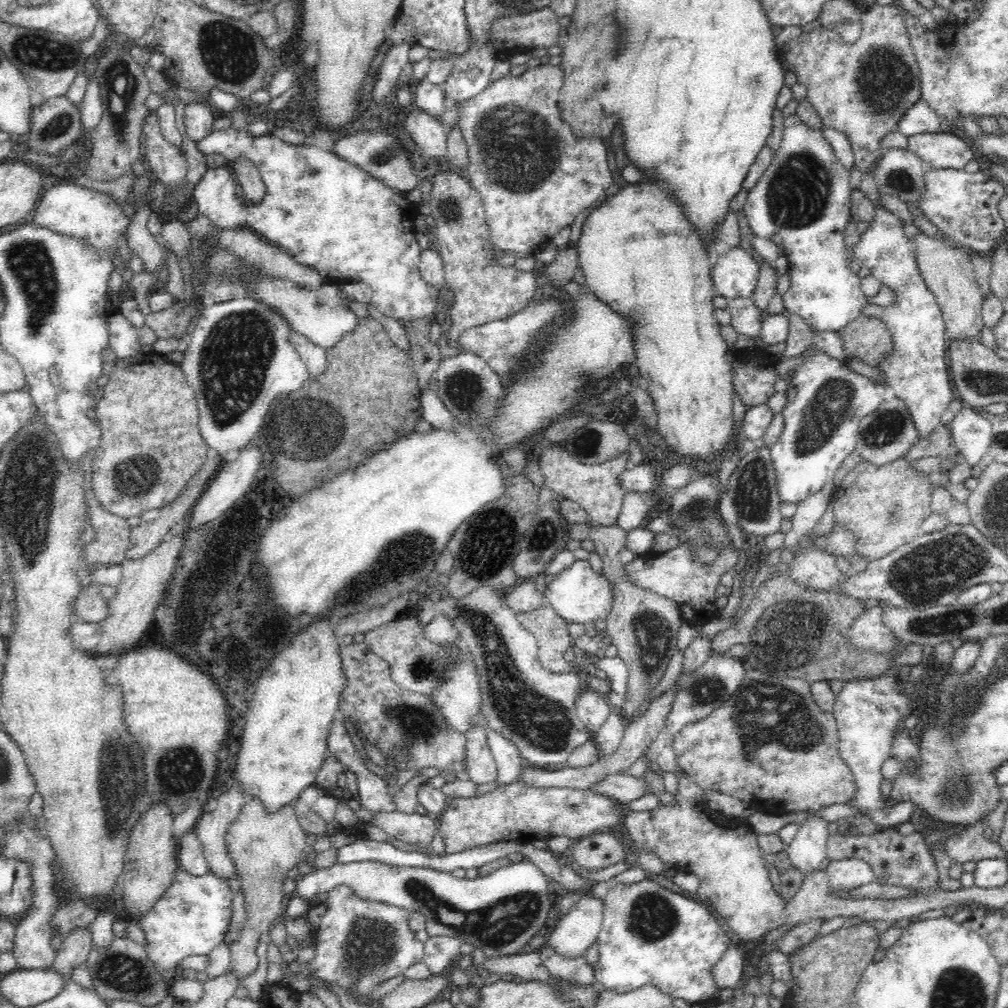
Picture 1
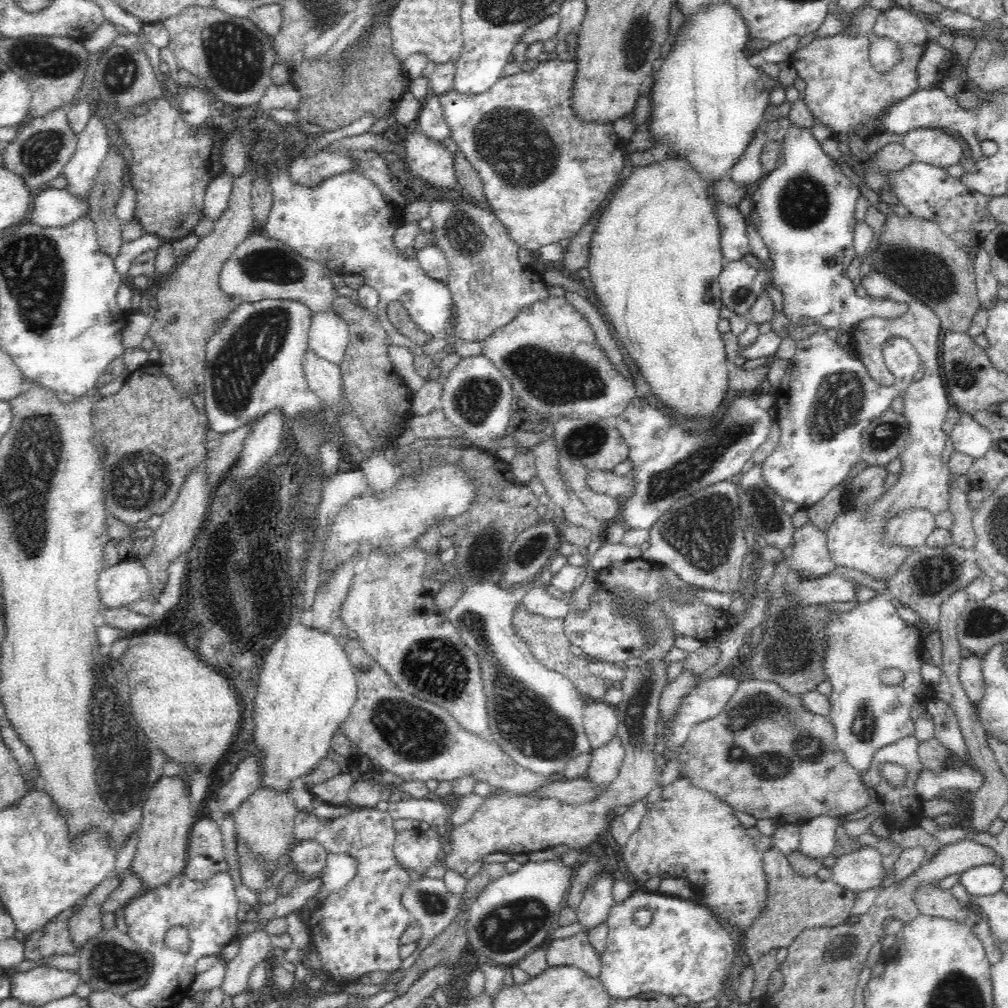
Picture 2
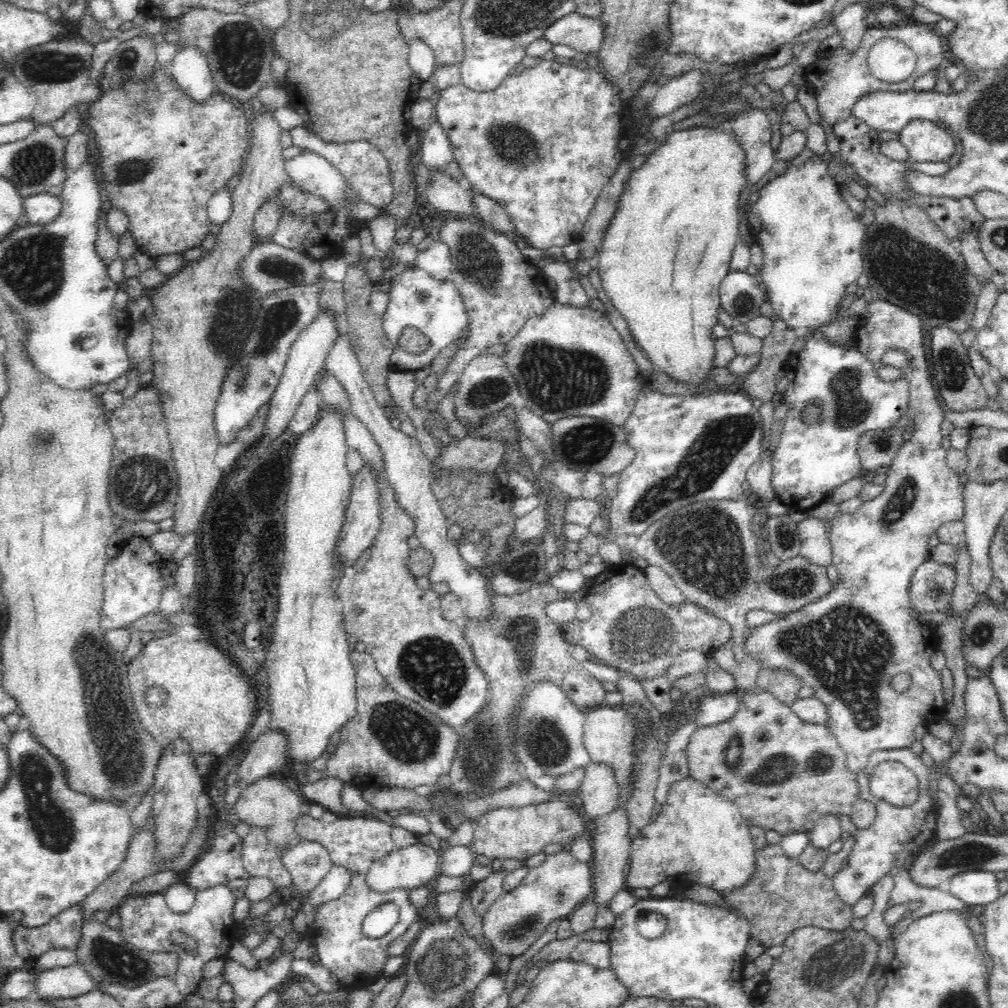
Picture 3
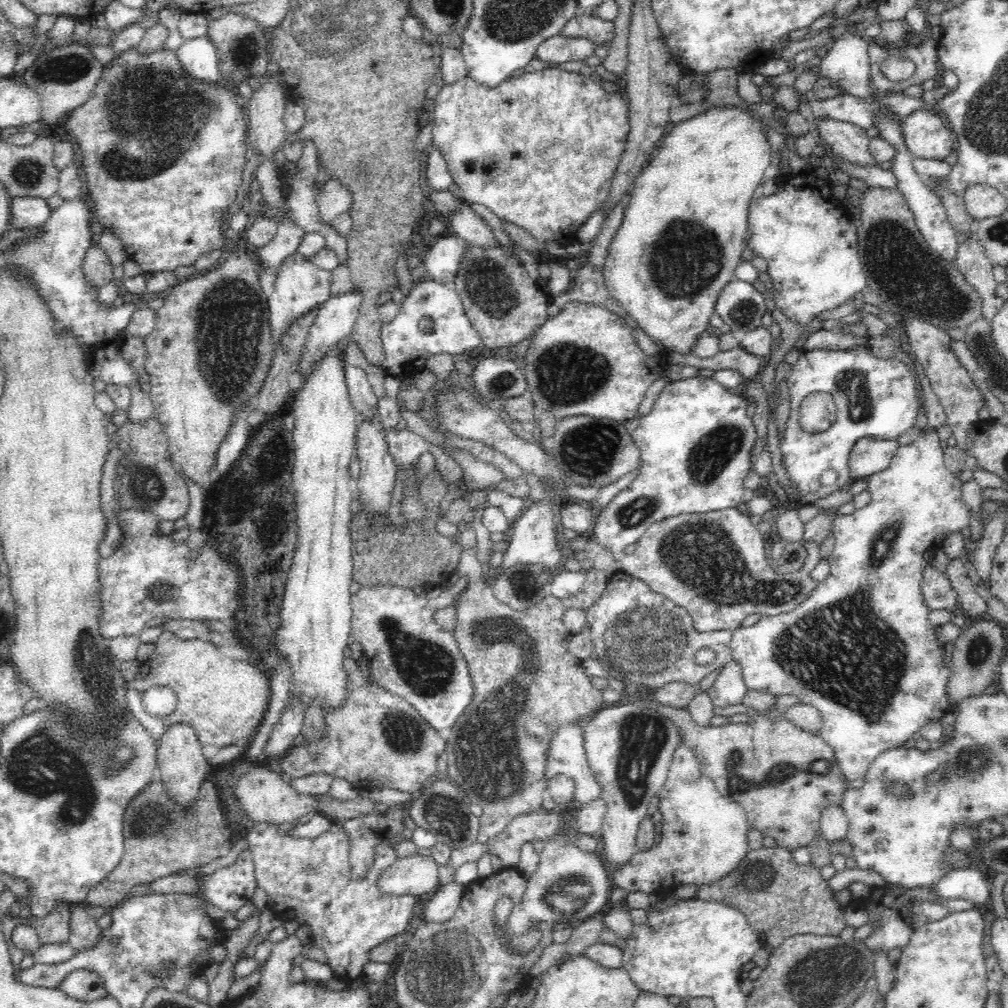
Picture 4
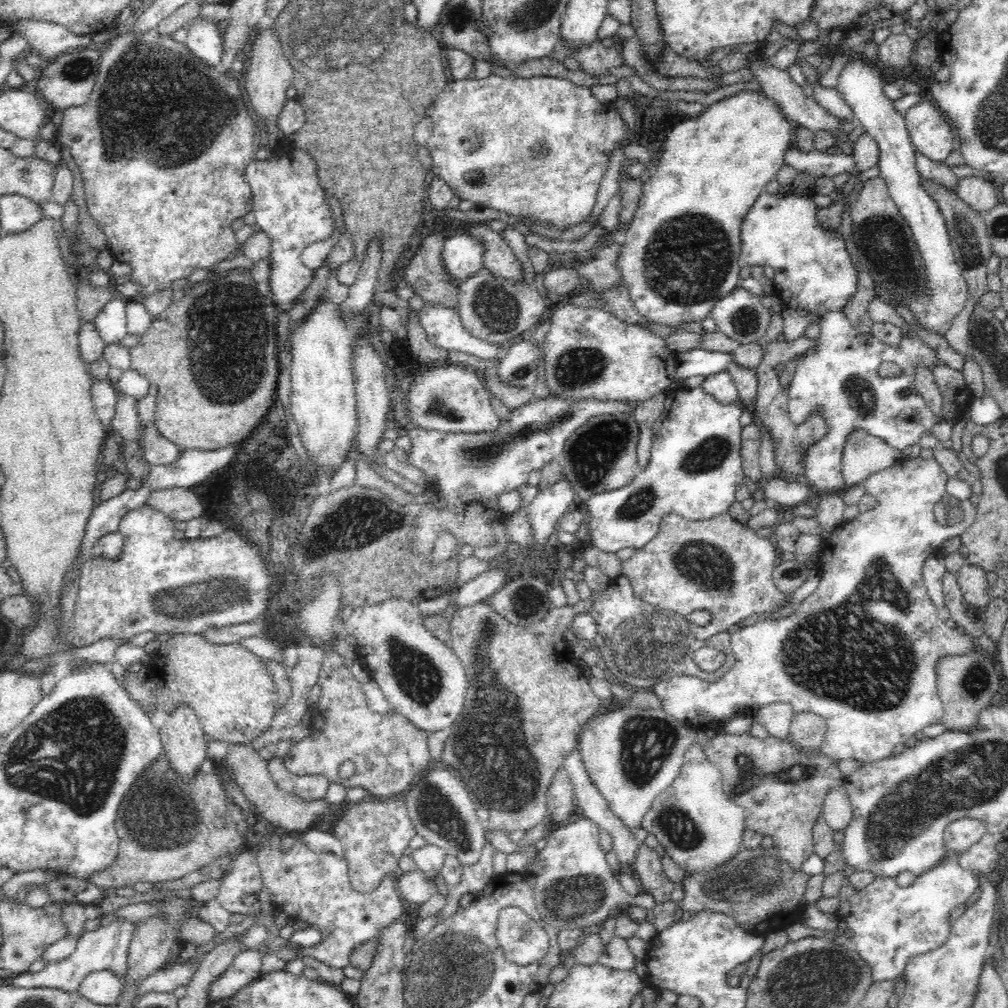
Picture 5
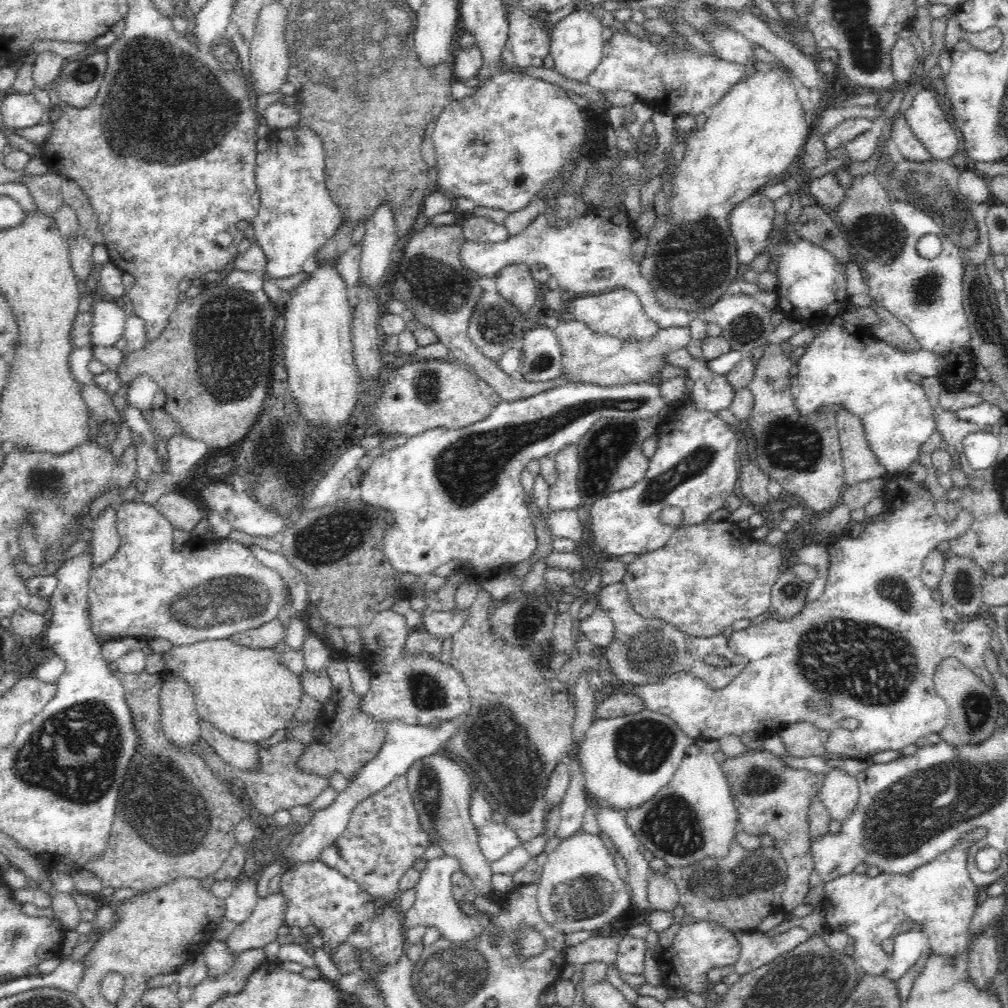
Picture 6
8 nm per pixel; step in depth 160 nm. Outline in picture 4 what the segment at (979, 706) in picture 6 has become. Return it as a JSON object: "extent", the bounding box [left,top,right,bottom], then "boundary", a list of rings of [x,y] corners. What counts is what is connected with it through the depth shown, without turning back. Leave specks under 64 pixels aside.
{"extent":[949,620,1005,713],"boundary":[[[970,620],[970,628],[961,630],[954,640],[954,649],[949,666],[949,712],[956,713],[958,705],[967,696],[982,694],[986,687],[997,683],[1000,662],[1005,655],[1004,630],[996,620]]]}

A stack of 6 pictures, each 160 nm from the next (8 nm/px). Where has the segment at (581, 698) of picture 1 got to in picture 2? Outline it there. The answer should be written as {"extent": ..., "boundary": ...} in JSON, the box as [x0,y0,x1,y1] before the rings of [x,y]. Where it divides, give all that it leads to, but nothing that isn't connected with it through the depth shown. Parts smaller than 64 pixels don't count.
{"extent":[583,701,618,750],"boundary":[[[585,701],[583,727],[591,747],[596,750],[617,734],[618,715],[614,706],[603,701]]]}

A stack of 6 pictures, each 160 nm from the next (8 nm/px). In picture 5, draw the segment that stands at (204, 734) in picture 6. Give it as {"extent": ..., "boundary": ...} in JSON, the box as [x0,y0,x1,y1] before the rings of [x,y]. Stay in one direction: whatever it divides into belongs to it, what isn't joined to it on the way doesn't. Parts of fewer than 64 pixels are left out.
{"extent":[223,744,349,833],"boundary":[[[229,744],[226,755],[223,758],[231,764],[231,768],[227,773],[227,779],[235,779],[235,783],[231,788],[237,795],[241,795],[246,801],[251,803],[252,806],[257,806],[259,812],[261,812],[258,815],[259,819],[262,820],[261,823],[266,822],[269,826],[273,825],[275,829],[279,829],[283,833],[310,829],[312,821],[316,816],[320,816],[320,814],[327,815],[330,812],[340,812],[341,809],[344,814],[349,805],[347,802],[336,805],[326,802],[325,798],[304,800],[299,796],[290,794],[289,791],[283,791],[278,788],[267,769],[267,761],[250,744]]]}

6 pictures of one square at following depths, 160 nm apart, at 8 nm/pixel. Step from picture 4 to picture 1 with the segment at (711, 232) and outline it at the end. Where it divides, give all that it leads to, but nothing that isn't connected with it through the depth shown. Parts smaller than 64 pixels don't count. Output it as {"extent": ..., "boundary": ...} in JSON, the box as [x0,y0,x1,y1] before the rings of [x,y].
{"extent":[576,183,734,464],"boundary":[[[628,183],[621,187],[617,193],[605,197],[602,205],[594,210],[585,220],[581,230],[581,236],[576,242],[578,249],[578,262],[585,276],[586,286],[593,291],[594,296],[607,304],[612,310],[619,312],[621,316],[627,316],[633,326],[633,346],[638,346],[638,372],[639,384],[646,390],[655,404],[658,414],[657,430],[668,442],[670,450],[680,456],[690,456],[696,460],[702,460],[706,464],[712,464],[722,456],[726,450],[726,442],[731,440],[730,428],[734,422],[733,416],[733,382],[730,372],[729,349],[724,337],[720,334],[720,325],[714,317],[714,294],[712,293],[712,279],[710,279],[710,268],[712,262],[705,252],[697,232],[693,226],[683,218],[682,211],[676,209],[675,202],[662,192],[662,189],[655,188],[655,185],[643,185],[642,183]]]}

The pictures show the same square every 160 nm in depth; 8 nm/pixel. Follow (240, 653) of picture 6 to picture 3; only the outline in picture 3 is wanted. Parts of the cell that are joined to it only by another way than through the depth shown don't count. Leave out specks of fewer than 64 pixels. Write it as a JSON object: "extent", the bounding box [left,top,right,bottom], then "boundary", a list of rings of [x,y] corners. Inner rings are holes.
{"extent":[127,632,258,755],"boundary":[[[176,632],[163,637],[154,636],[142,646],[136,658],[127,663],[127,675],[140,722],[163,749],[168,748],[176,740],[185,740],[189,746],[189,752],[194,750],[194,752],[200,752],[200,755],[212,752],[212,748],[216,748],[216,744],[222,744],[222,742],[237,746],[243,741],[246,731],[257,717],[258,698],[254,692],[254,686],[232,662],[232,659],[226,656],[214,642],[184,641]],[[152,686],[164,687],[167,692],[167,700],[160,704],[160,708],[152,708],[151,704],[146,702],[146,692]]]}

